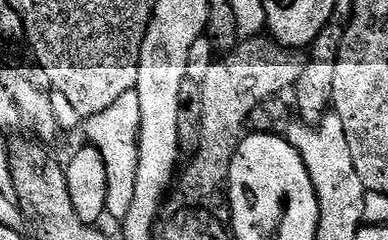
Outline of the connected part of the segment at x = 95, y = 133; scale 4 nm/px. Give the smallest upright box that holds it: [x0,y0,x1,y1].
[87,91,141,222]

